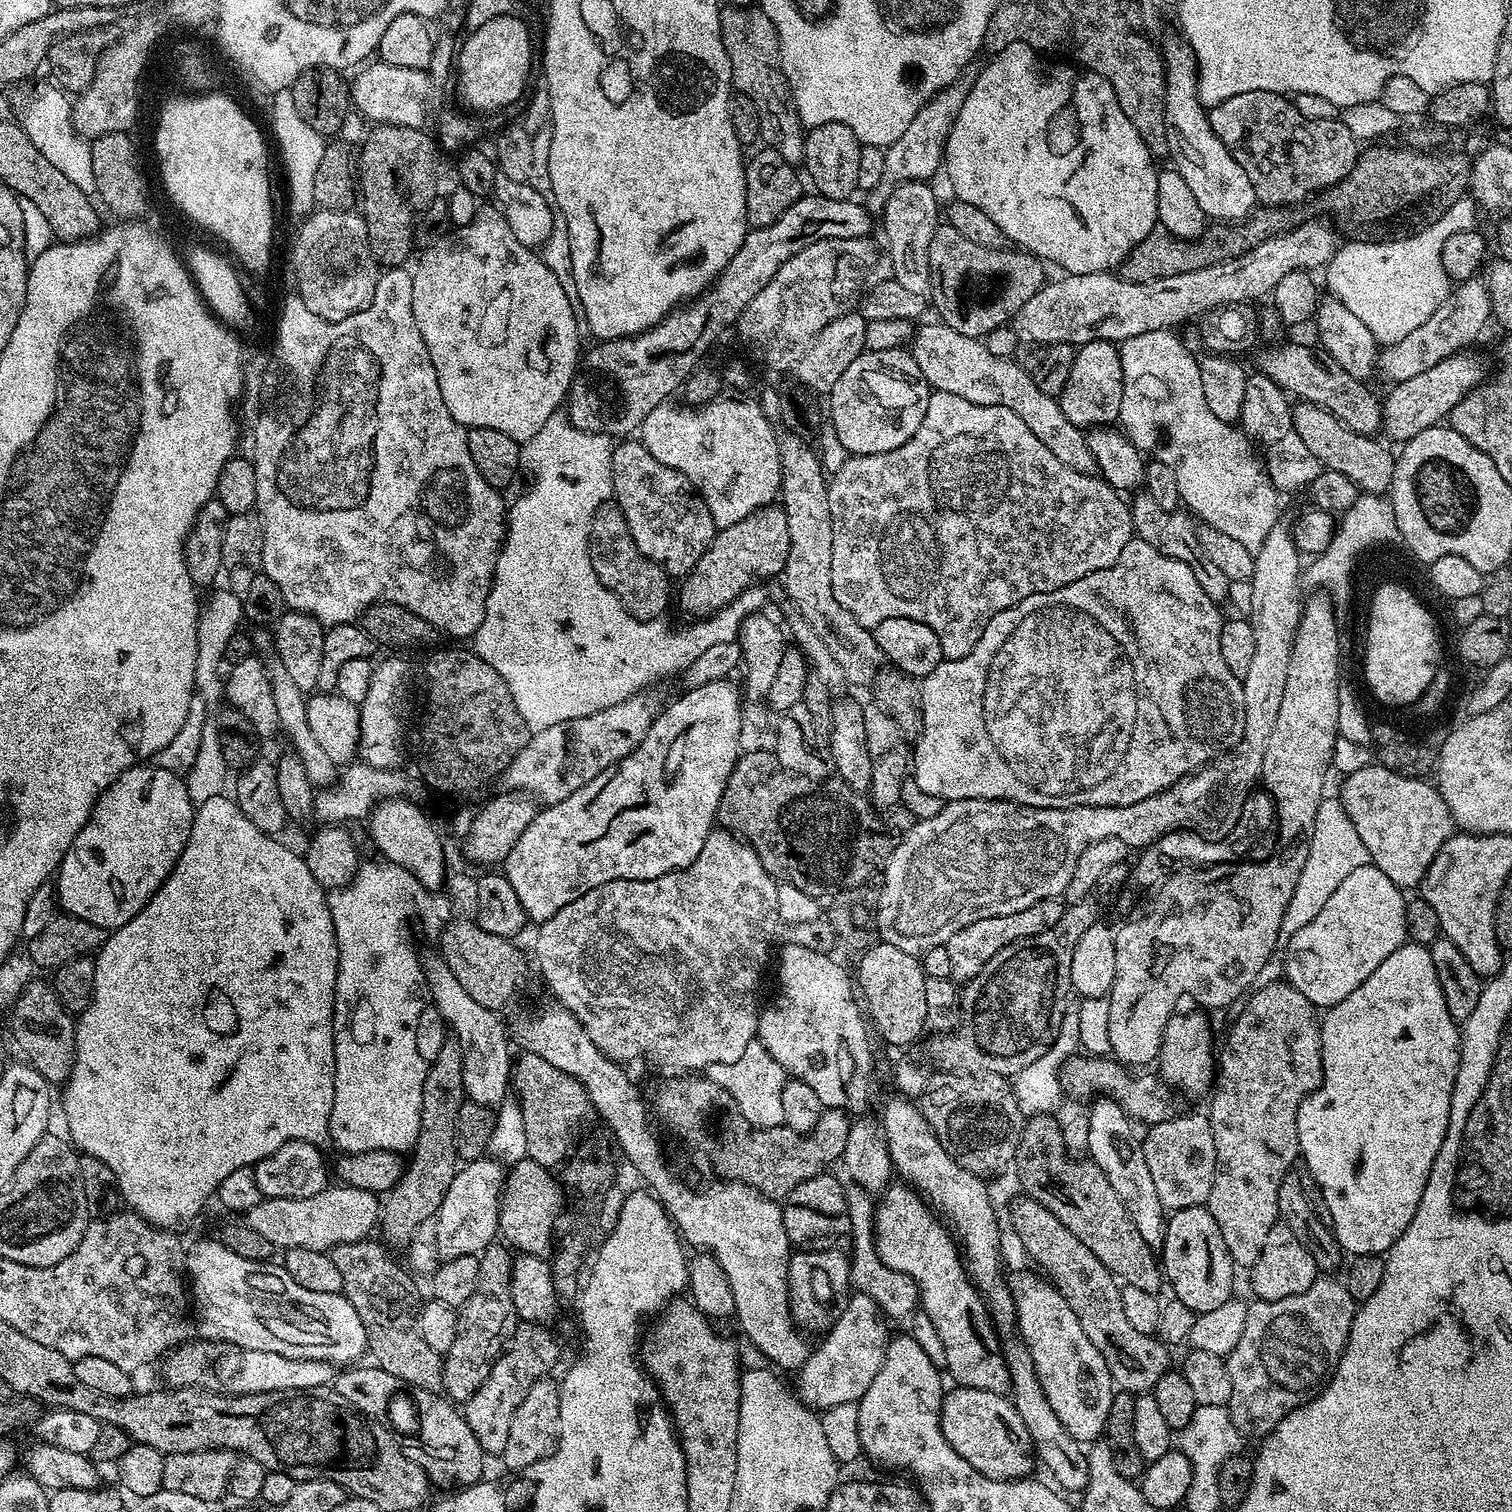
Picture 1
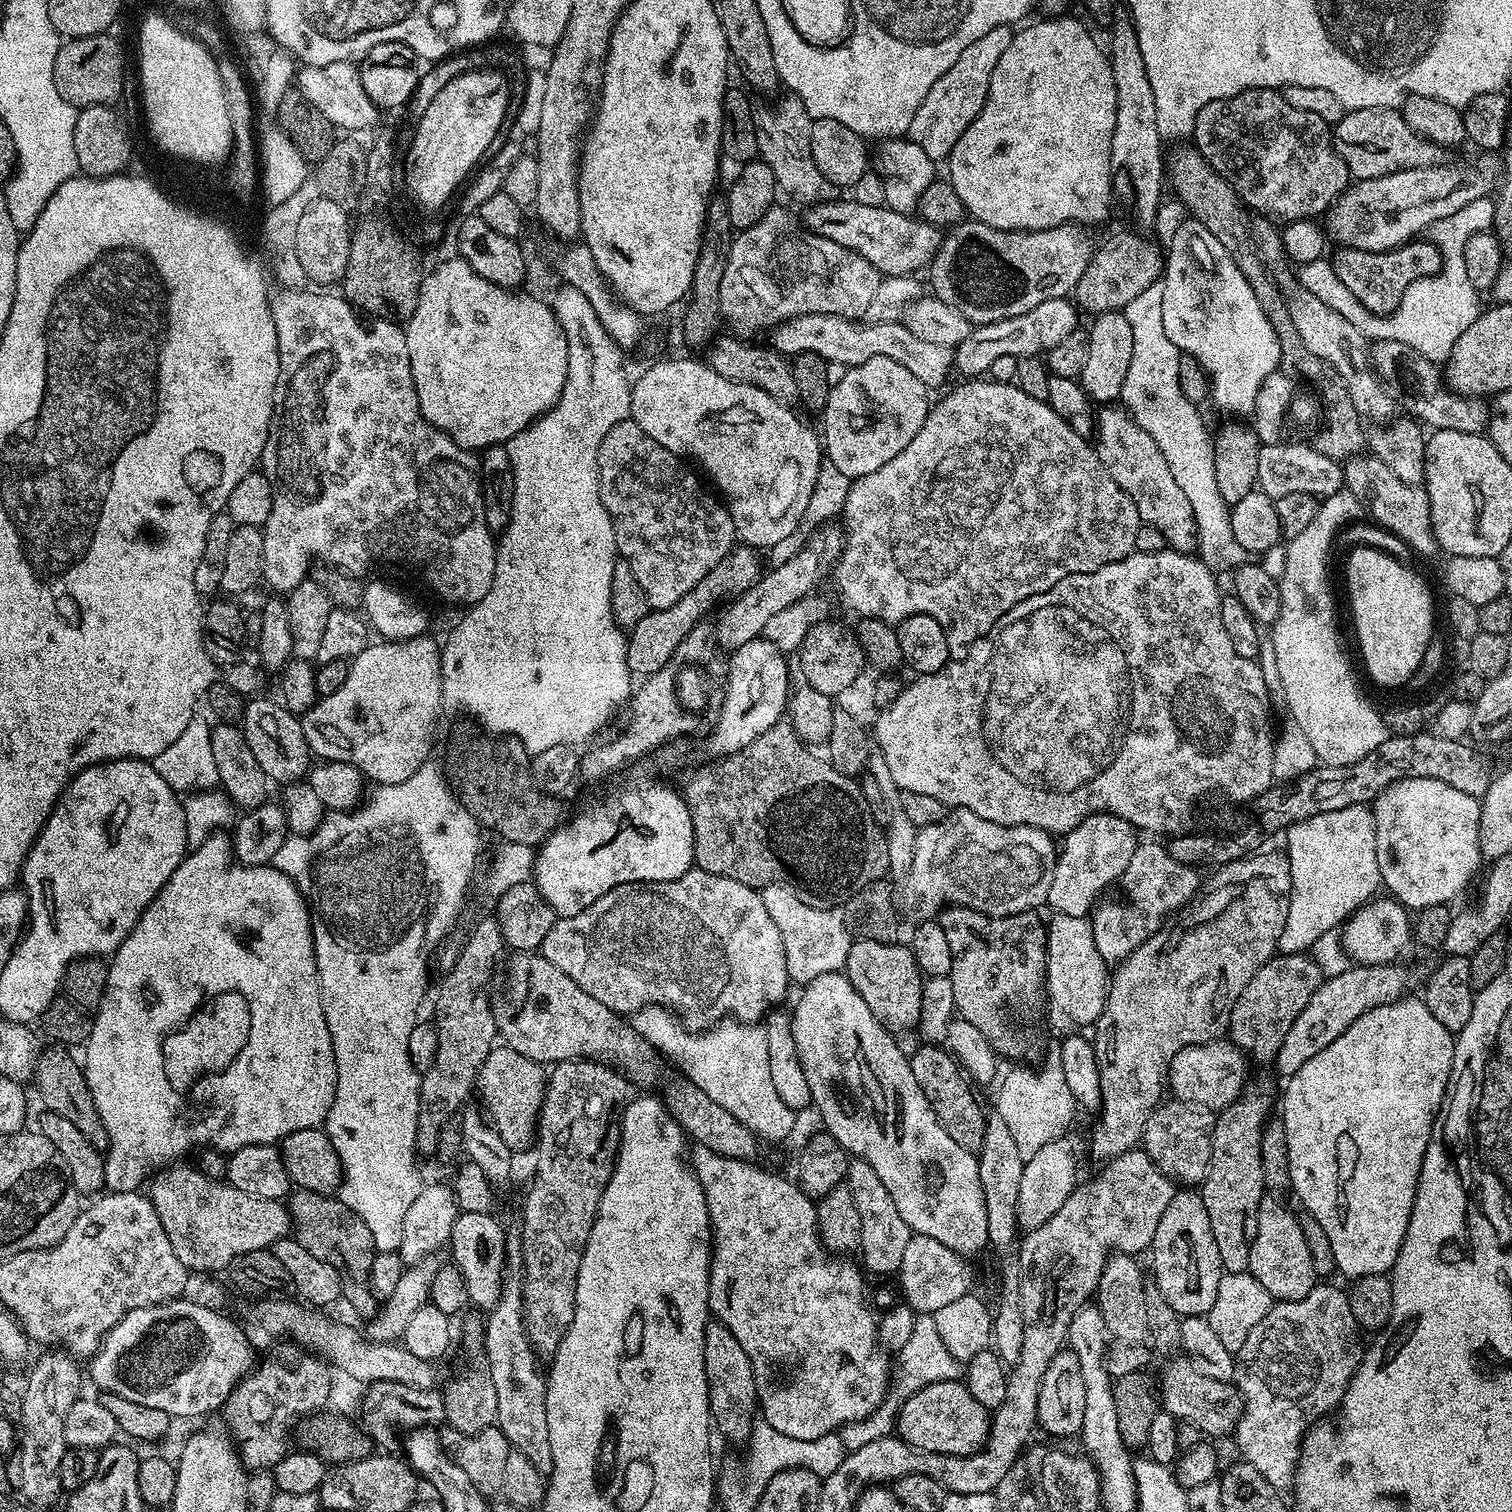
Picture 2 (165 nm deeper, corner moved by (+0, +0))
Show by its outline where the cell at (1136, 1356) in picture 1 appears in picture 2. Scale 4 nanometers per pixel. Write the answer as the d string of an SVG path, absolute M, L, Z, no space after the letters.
M1172 1358L1169 1360L1172 1361L1165 1366L1160 1380L1158 1376L1158 1400L1162 1405L1163 1411L1169 1412L1171 1416L1175 1416L1177 1421L1193 1424L1205 1437L1231 1437L1235 1433L1238 1422L1244 1413L1244 1398L1240 1395L1240 1389L1236 1387L1235 1383L1227 1380L1206 1378L1206 1374L1202 1374L1202 1370L1198 1370L1193 1366L1192 1361L1187 1358Z

